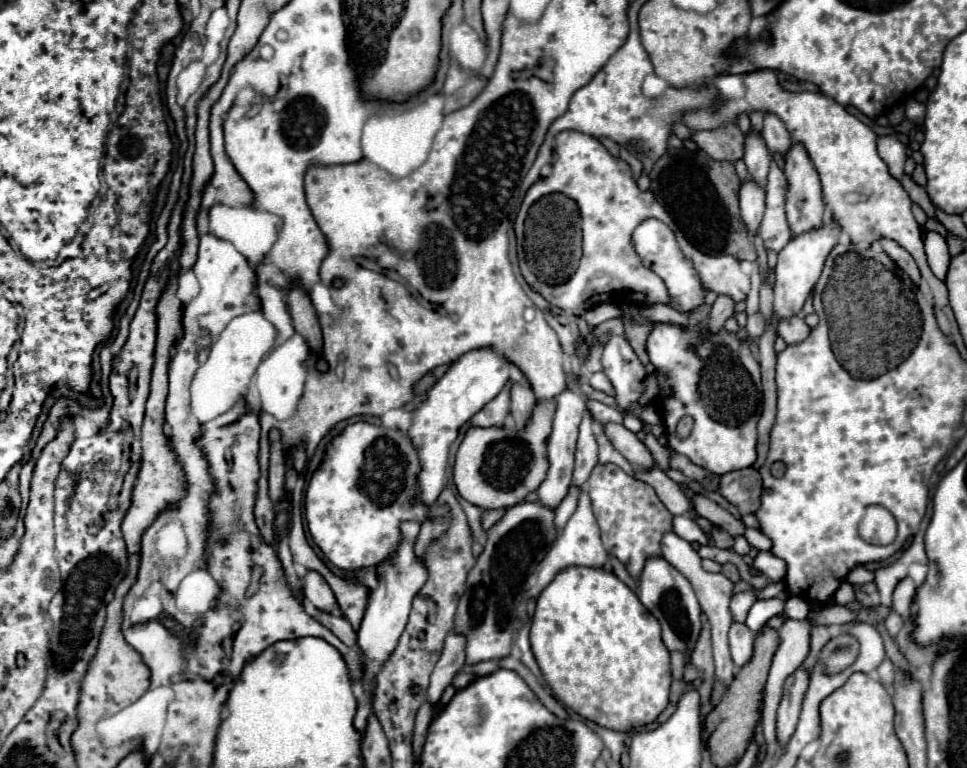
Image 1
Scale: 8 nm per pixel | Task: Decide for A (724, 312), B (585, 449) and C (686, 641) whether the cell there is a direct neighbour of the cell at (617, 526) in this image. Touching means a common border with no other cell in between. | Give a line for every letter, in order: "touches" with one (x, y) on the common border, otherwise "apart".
A: apart
B: touches (591, 471)
C: touches (644, 563)

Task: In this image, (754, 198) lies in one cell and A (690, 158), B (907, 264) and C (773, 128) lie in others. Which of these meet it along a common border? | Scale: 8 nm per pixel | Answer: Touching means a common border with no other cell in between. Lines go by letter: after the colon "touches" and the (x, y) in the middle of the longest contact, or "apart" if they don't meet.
A: touches (740, 214)
B: apart
C: apart

